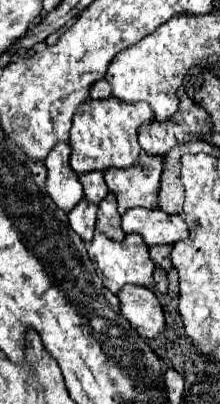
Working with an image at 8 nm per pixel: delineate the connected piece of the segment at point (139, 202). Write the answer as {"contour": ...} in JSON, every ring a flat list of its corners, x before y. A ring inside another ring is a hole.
{"contour":[[142,152,134,166,110,168,104,172,108,188,116,194,118,212,124,214,130,208,156,208,158,186,162,174,162,156,148,156]]}

